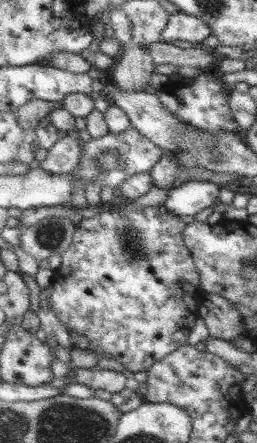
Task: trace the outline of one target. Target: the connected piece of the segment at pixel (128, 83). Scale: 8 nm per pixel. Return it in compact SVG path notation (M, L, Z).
M129 43L121 53L123 56L114 69L112 81L129 93L147 91L147 85L151 85L151 77L156 73L155 57L149 53L149 44Z

